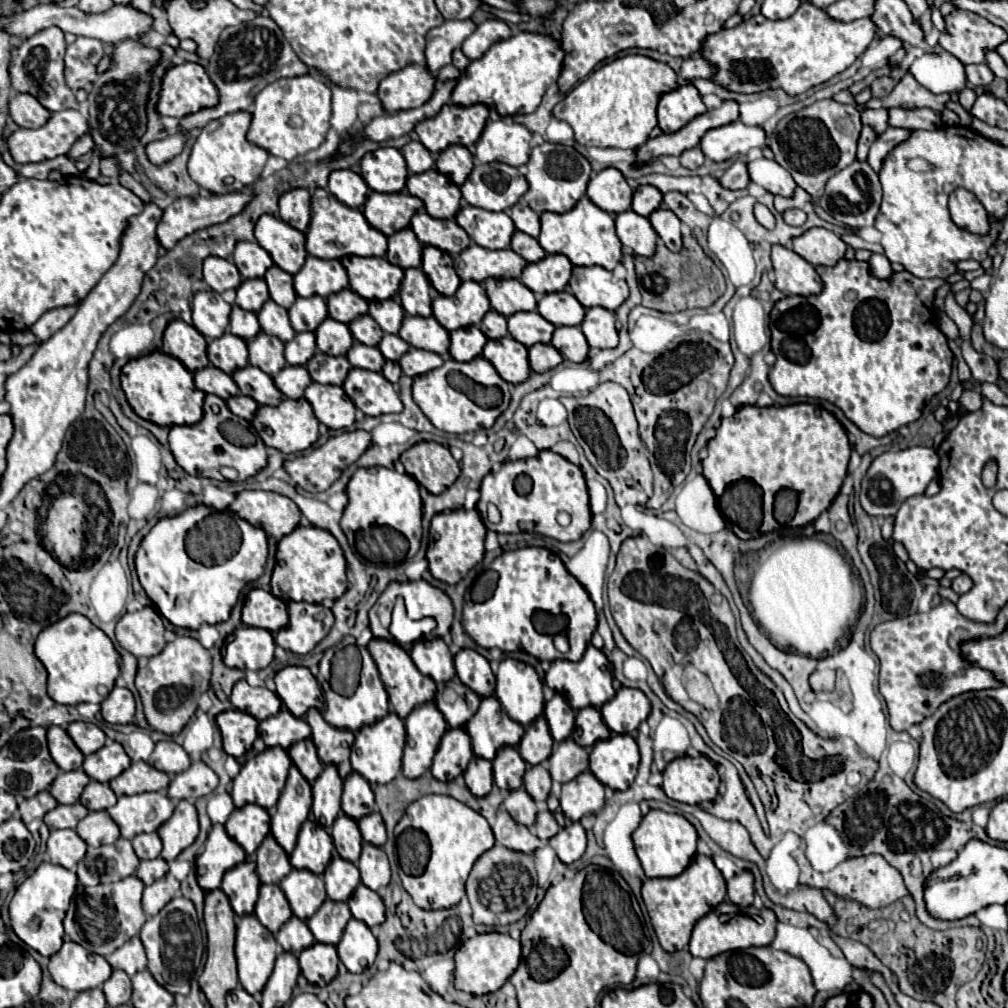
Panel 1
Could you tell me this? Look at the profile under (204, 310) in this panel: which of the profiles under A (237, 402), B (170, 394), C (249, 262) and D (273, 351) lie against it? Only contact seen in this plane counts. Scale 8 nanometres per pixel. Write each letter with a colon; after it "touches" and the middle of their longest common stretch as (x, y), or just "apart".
A: apart
B: apart
C: apart
D: apart

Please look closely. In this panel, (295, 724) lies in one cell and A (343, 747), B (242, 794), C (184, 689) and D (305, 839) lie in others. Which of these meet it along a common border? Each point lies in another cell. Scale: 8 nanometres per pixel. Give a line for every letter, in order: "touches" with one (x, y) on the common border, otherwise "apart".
A: touches (308, 726)
B: touches (278, 746)
C: apart
D: apart

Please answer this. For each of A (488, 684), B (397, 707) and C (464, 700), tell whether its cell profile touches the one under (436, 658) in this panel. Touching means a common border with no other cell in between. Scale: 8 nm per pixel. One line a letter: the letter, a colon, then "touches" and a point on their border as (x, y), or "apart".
A: touches (453, 665)
B: touches (421, 671)
C: touches (447, 681)

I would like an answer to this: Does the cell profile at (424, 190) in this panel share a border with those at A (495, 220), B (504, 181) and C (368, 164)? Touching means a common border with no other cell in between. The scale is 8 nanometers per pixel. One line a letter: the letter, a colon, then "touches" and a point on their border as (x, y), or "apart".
A: touches (459, 210)
B: touches (461, 194)
C: touches (405, 182)

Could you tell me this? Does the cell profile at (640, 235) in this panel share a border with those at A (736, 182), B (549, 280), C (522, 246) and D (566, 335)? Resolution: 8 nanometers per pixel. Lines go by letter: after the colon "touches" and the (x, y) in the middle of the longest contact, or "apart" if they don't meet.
A: apart
B: apart
C: apart
D: apart

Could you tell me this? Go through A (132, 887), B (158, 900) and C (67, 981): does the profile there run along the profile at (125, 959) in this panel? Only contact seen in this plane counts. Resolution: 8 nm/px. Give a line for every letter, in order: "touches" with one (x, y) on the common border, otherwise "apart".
A: touches (122, 943)
B: apart
C: touches (108, 963)

